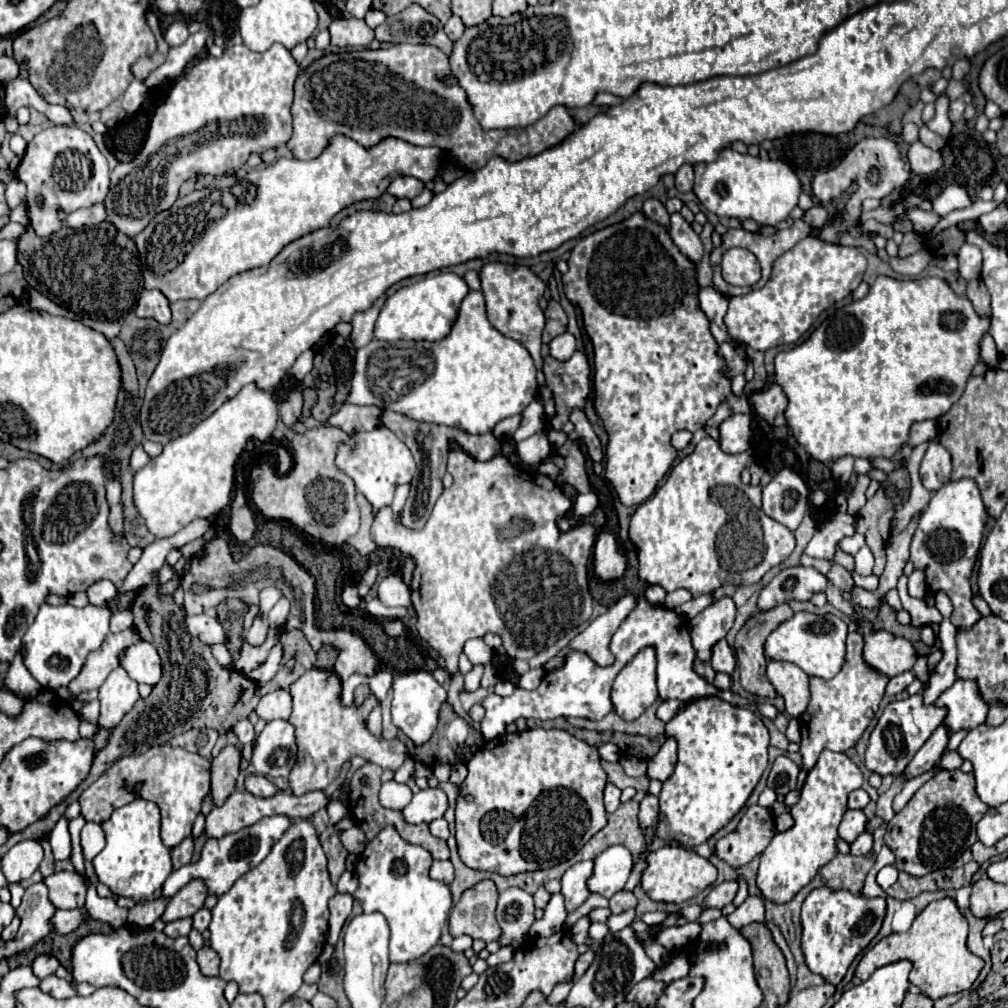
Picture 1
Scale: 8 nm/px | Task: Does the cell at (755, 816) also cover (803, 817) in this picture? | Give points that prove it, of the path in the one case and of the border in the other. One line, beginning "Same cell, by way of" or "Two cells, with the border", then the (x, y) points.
Two cells, with the border (760, 856), (766, 850), (766, 847), (768, 847), (770, 841), (772, 841), (774, 835), (776, 835), (777, 832)

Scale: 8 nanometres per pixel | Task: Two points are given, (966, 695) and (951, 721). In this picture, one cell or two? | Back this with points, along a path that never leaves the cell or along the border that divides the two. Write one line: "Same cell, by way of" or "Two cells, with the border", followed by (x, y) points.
Same cell, by way of (965, 710)

